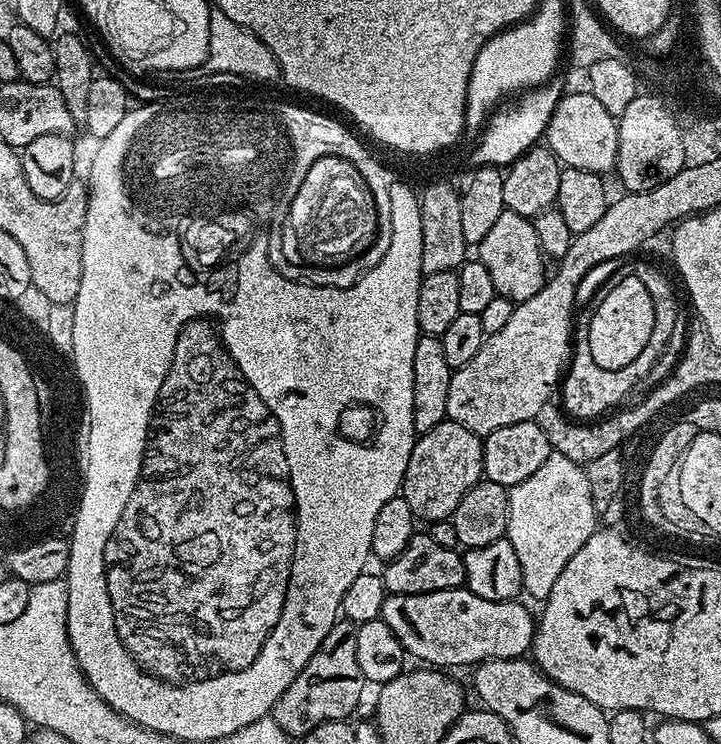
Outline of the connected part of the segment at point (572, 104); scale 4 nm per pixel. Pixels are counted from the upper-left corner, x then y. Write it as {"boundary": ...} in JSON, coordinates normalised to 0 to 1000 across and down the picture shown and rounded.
{"boundary":[[[789,122],[782,126],[761,161],[757,198],[777,215],[782,226],[800,226],[843,234],[853,227],[857,212],[857,161],[824,132],[820,124]]]}

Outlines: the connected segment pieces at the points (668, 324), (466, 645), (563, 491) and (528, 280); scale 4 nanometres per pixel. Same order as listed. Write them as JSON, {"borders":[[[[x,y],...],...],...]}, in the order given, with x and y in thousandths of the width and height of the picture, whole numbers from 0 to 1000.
{"borders":[[[[904,355],[885,356],[883,360],[879,360],[879,368],[890,379],[890,384],[896,384],[896,390],[902,390],[902,401],[907,406],[907,444],[902,448],[902,460],[896,460],[890,476],[885,476],[885,481],[879,481],[879,487],[874,487],[874,492],[863,492],[863,497],[835,497],[835,492],[829,492],[829,487],[824,487],[818,481],[818,449],[813,444],[798,448],[791,493],[779,505],[779,527],[782,522],[779,548],[789,560],[798,562],[800,566],[816,567],[822,562],[836,560],[845,551],[864,544],[870,539],[865,536],[886,519],[888,511],[890,516],[902,495],[925,470],[931,457],[935,433],[939,431],[940,419],[946,415],[945,406],[938,405],[938,392],[932,388],[931,379],[921,372],[918,362],[908,360]]],[[[648,788],[602,793],[591,798],[540,798],[527,832],[546,847],[562,878],[588,895],[628,901],[667,892],[671,887],[714,887],[725,883],[743,856],[745,829],[720,805],[680,809],[663,804]]],[[[767,606],[752,621],[742,637],[735,637],[730,648],[718,648],[705,657],[705,712],[702,724],[713,741],[718,743],[718,755],[724,761],[724,782],[727,796],[738,800],[745,809],[759,806],[763,793],[768,793],[768,782],[774,782],[774,772],[785,766],[785,755],[813,734],[813,723],[818,723],[829,712],[829,690],[824,680],[824,669],[818,669],[818,648],[811,625],[792,620],[784,610]]],[[[699,284],[691,292],[691,298],[685,298],[680,315],[674,315],[674,320],[669,320],[663,329],[663,348],[669,358],[674,358],[674,363],[680,363],[680,374],[688,386],[689,398],[720,406],[741,401],[741,395],[752,390],[757,375],[757,345],[749,335],[746,315],[741,315],[741,304],[734,292]]]]}

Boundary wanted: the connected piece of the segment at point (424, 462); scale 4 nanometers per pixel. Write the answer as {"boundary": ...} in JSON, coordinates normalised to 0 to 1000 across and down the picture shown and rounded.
{"boundary":[[[614,565],[602,573],[602,578],[578,585],[569,621],[563,626],[558,657],[559,669],[573,694],[588,702],[623,698],[635,675],[641,675],[646,659],[669,644],[670,609],[670,590],[646,578],[646,573],[635,573],[635,567],[628,565]]]}

